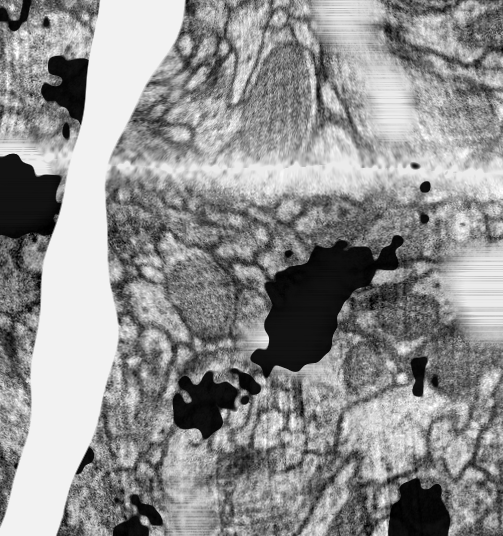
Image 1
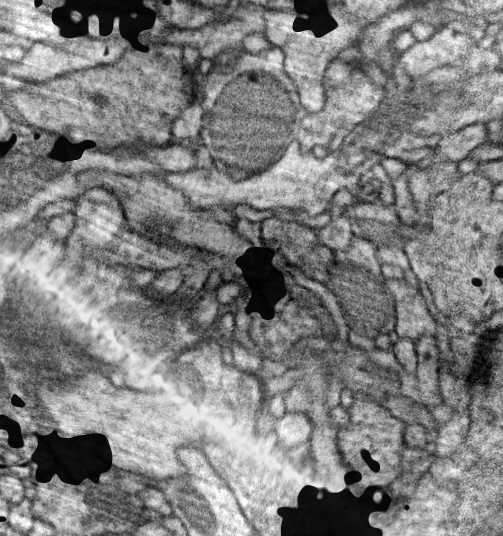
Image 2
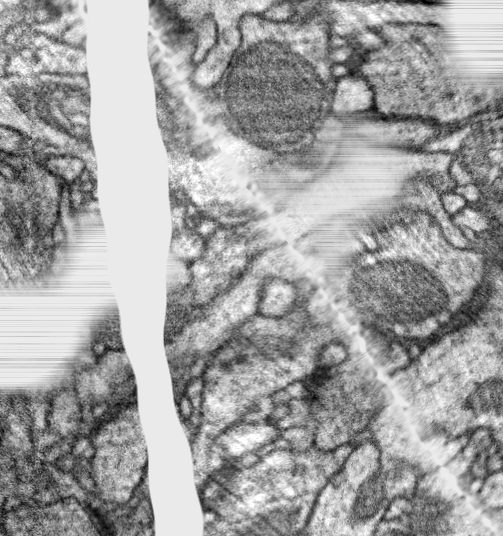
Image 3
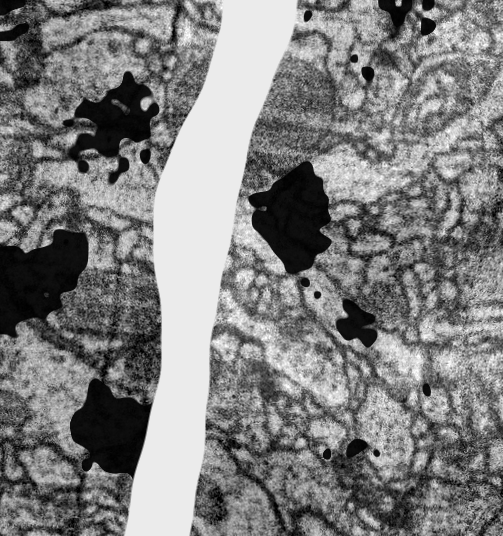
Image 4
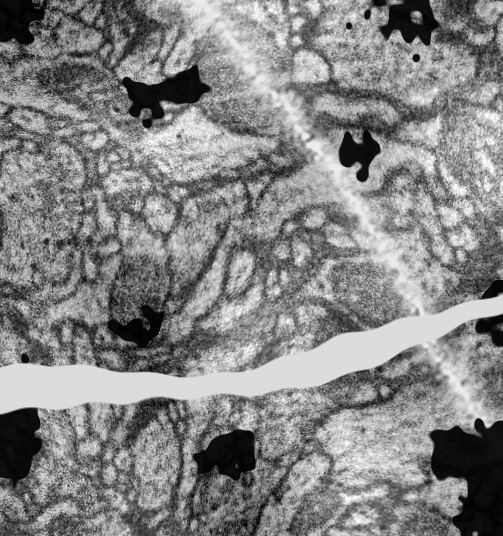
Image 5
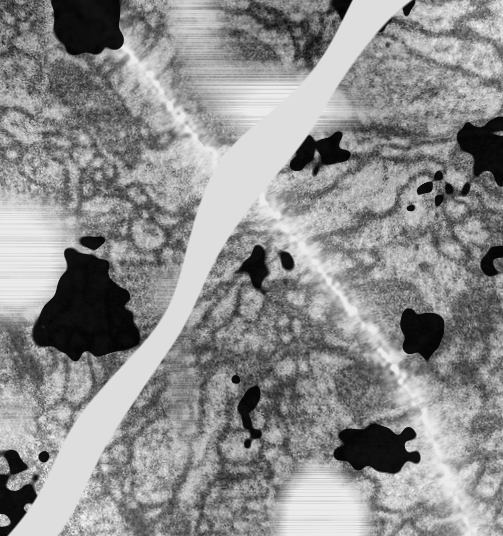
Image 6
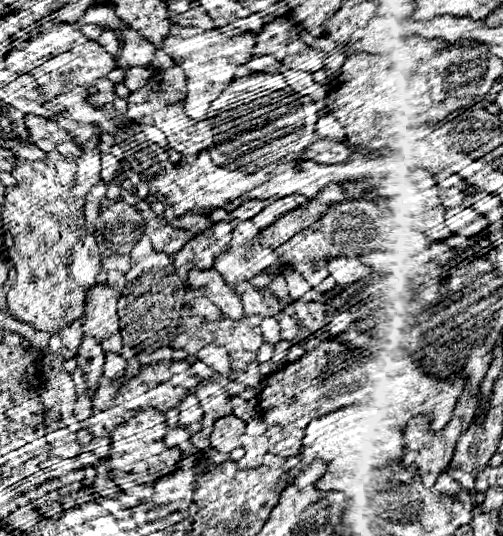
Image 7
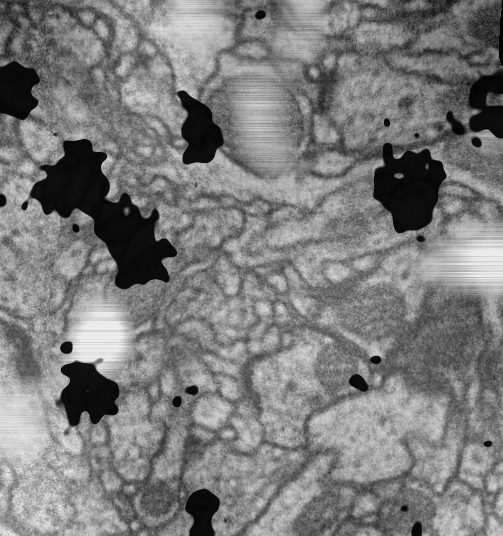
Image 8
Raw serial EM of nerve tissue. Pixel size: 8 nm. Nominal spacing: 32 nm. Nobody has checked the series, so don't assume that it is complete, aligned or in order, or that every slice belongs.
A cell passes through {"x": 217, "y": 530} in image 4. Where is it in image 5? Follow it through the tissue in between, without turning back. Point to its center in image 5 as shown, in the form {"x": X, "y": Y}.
{"x": 290, "y": 522}

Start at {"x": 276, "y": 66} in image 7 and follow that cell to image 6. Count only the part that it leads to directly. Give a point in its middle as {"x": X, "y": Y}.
{"x": 233, "y": 3}

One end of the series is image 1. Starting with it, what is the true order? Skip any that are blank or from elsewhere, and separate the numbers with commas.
1, 7, 8, 2, 6, 5, 3, 4

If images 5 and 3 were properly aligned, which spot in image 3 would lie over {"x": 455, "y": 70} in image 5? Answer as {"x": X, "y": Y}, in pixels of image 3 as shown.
{"x": 502, "y": 93}

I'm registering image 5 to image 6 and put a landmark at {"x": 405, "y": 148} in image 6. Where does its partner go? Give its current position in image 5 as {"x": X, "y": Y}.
{"x": 388, "y": 121}

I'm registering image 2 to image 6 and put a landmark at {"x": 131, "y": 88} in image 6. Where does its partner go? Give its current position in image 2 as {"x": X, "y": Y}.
{"x": 359, "y": 104}

